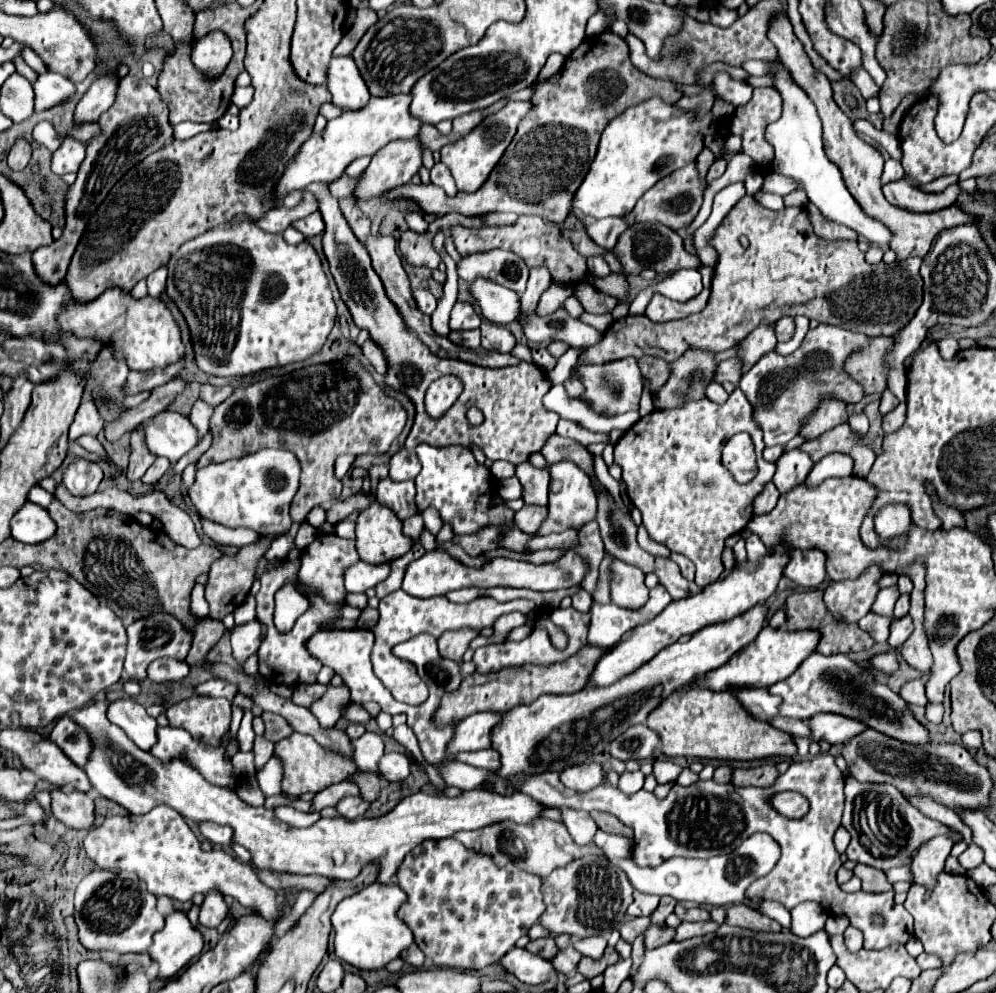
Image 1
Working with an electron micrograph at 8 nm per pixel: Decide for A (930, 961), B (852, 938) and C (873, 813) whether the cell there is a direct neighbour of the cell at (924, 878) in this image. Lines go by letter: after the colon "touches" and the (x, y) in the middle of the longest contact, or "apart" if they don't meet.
A: apart
B: apart
C: touches (929, 839)

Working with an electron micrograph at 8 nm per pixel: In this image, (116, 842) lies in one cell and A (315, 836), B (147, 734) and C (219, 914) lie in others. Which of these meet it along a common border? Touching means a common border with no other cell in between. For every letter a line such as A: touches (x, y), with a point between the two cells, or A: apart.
A: touches (166, 806)
B: apart
C: touches (215, 890)

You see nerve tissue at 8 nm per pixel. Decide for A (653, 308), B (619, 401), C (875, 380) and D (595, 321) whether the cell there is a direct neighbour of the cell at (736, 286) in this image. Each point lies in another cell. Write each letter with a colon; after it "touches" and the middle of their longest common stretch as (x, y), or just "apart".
A: touches (682, 317)
B: touches (619, 359)
C: touches (880, 335)
D: touches (607, 328)

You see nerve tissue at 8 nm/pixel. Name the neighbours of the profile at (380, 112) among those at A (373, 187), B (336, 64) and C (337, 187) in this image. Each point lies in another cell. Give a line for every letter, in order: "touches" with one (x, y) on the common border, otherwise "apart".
A: touches (393, 140)
B: touches (359, 108)
C: touches (336, 179)

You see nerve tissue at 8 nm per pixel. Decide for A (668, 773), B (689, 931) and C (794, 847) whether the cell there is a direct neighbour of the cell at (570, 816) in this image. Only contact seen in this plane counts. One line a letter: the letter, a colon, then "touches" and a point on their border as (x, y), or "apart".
A: apart
B: apart
C: touches (574, 809)

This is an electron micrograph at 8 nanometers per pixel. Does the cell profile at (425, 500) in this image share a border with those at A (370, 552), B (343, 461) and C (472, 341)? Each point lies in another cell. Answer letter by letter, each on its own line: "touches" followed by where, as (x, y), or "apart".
A: apart
B: apart
C: apart

